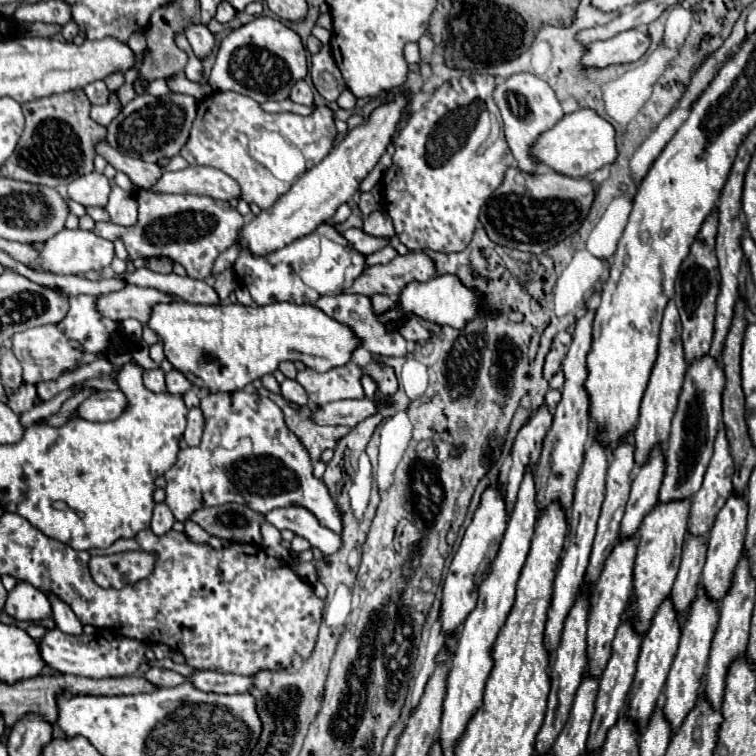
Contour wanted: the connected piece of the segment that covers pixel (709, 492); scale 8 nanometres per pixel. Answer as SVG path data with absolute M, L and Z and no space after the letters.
M725 428L719 430L715 440L715 454L707 466L701 490L691 498L689 510L689 534L705 536L711 532L715 516L725 506L733 492L733 458L729 454L729 442L725 438Z

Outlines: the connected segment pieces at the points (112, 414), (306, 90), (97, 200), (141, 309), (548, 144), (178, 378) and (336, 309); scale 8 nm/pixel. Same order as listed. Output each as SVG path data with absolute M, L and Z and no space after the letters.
M121 390L97 392L77 406L73 418L107 422L107 420L115 420L125 408L127 408L127 398Z
M299 80L299 82L293 86L289 98L291 98L293 102L297 102L297 104L305 104L305 106L311 106L311 104L313 104L313 92L311 92L311 88L307 86L305 80Z
M91 172L69 184L69 198L83 206L105 206L111 186L103 174Z
M125 286L119 292L103 294L97 300L99 312L111 320L127 320L135 318L141 324L147 324L147 318L151 318L151 306L155 302L175 302L177 298L173 294L163 294L155 288L141 288L141 286Z
M581 108L573 114L565 114L561 122L557 122L551 130L539 136L539 140L533 144L531 154L545 166L573 176L581 178L587 176L607 164L613 164L617 158L617 146L615 146L615 128L611 122L601 118L591 108Z
M171 370L167 374L167 392L171 392L171 394L185 394L189 388L191 388L191 382L187 382L183 372Z
M339 294L339 296L323 296L315 302L317 308L321 308L325 314L333 316L335 320L351 326L351 330L363 340L363 348L379 354L379 356L405 356L407 354L407 342L399 332L387 332L383 328L383 324L379 324L375 320L373 308L371 308L371 298L369 296L361 296L361 294Z

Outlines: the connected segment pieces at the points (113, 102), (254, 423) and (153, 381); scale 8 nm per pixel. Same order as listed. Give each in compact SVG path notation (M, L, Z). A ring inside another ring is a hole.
M111 94L109 104L105 104L105 106L93 106L93 108L91 108L91 118L93 118L97 124L107 126L119 112L121 112L121 104L117 102L117 96Z
M235 390L207 394L200 400L200 408L205 418L201 446L179 450L177 462L165 472L165 504L179 522L189 520L189 516L199 508L221 506L227 502L243 502L261 514L297 504L313 512L319 524L341 534L341 506L329 494L323 480L313 476L313 464L305 446L287 428L285 416L275 402L255 390ZM243 438L251 440L251 450L241 446ZM217 446L219 470L215 472L211 456Z
M155 368L155 370L145 370L143 372L143 382L145 386L155 392L155 394L161 394L165 392L165 372L161 368Z

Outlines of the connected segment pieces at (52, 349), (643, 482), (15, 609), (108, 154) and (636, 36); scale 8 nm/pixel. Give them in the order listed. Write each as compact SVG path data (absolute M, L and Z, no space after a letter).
M55 324L29 328L11 338L13 354L23 366L23 382L39 384L45 380L55 380L63 370L75 370L81 360L81 348L75 340L69 340L63 332L57 330Z
M653 450L651 460L645 466L641 466L635 474L617 540L631 538L631 534L639 530L643 518L647 516L647 510L651 510L651 506L657 504L657 492L663 480L663 460L665 458L661 450Z
M19 582L7 594L7 602L5 602L3 610L9 616L19 618L19 620L43 620L43 618L51 616L49 600L27 582Z
M105 140L97 144L97 154L101 154L115 170L127 174L131 178L133 186L139 186L139 188L155 186L155 182L159 180L159 174L163 174L163 170L157 164L149 164L139 158L123 156L117 150L113 150Z
M625 30L615 38L603 42L593 42L589 52L583 56L583 66L609 66L609 64L627 64L639 60L649 48L651 38L647 30Z

